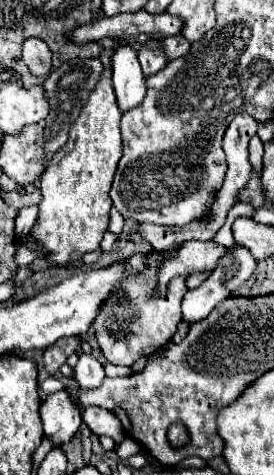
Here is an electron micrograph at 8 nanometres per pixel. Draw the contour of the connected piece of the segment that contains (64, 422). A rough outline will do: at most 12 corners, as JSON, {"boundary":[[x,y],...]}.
{"boundary":[[64,390],[40,406],[44,438],[62,448],[82,424]]}

